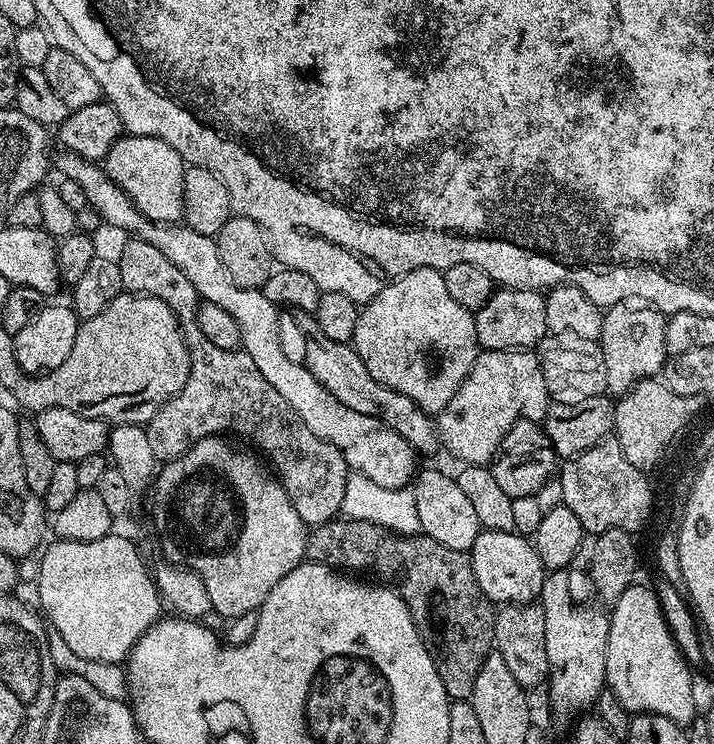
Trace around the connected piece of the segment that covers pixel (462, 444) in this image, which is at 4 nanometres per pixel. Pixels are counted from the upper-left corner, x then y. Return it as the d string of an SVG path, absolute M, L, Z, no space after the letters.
M506 350L481 351L477 355L470 374L458 386L454 398L446 402L446 406L435 417L436 433L440 436L443 451L464 460L468 466L484 466L489 463L501 451L506 437L517 427L519 420L543 421L548 412L550 393L546 382L542 378L542 366L539 355L532 350L517 350L507 352Z

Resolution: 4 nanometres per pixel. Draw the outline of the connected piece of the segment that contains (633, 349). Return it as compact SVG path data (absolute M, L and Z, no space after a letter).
M625 302L613 304L604 312L598 351L606 362L606 382L613 397L619 398L638 382L651 380L663 373L670 356L666 346L667 325L665 313L651 306L633 306Z

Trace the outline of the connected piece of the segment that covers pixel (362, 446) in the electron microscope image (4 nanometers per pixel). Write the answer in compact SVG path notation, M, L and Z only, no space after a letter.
M65 151L60 160L60 176L65 180L78 182L82 190L86 190L88 207L98 210L101 221L112 228L121 228L124 234L134 234L135 239L150 242L150 246L158 246L194 282L194 290L200 295L205 304L222 306L234 322L238 322L240 348L253 360L254 366L262 373L262 378L286 398L286 402L298 414L298 418L322 442L330 442L346 458L349 469L353 473L368 476L370 482L378 482L378 486L387 488L407 488L417 475L416 460L418 453L412 449L410 442L402 438L402 434L394 434L378 418L370 418L366 414L358 414L358 410L350 410L326 390L310 374L303 363L291 360L284 353L284 344L280 341L280 312L281 309L270 298L266 298L259 288L243 288L226 274L226 266L222 266L222 258L218 258L216 241L206 234L198 234L187 226L169 226L156 224L139 212L134 202L115 182L104 173L99 163L77 156L74 152Z

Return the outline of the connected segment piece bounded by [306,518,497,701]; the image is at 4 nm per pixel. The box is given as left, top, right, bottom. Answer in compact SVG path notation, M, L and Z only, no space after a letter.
M337 518L328 524L315 525L308 533L308 551L307 559L313 564L321 564L327 568L335 568L337 570L352 570L348 568L369 568L372 572L377 572L381 576L379 579L383 581L387 587L400 593L402 602L410 610L410 618L414 622L414 626L420 631L421 638L427 644L429 652L432 653L432 658L436 662L436 673L442 678L442 682L446 686L446 694L449 701L454 700L471 700L472 699L472 683L478 674L478 670L483 666L484 660L489 652L493 651L494 641L496 638L496 614L497 609L494 607L491 600L486 598L486 594L482 594L482 590L478 586L478 582L474 578L474 570L472 569L471 559L465 553L458 550L450 550L450 546L442 546L442 542L438 542L434 538L417 534L414 536L397 536L383 528L379 528L377 524L371 524L365 520L350 520L347 518Z

